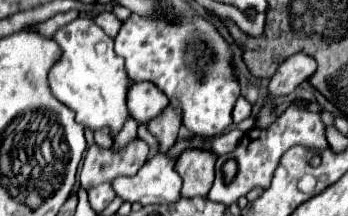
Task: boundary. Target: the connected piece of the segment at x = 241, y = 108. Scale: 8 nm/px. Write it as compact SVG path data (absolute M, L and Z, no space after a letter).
M240 96L238 100L236 100L236 106L234 106L234 112L232 112L232 118L234 118L234 124L240 124L242 120L246 120L248 116L250 116L250 112L252 112L252 106L250 106L250 102L244 98L244 96Z

